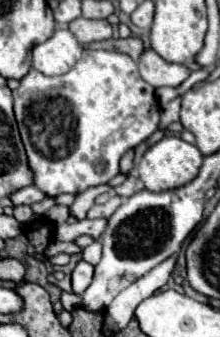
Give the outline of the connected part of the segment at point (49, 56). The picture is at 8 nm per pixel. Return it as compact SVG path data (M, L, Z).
M59 29L45 43L33 47L33 67L43 75L63 75L89 49L87 45L91 43L79 43L69 29Z

